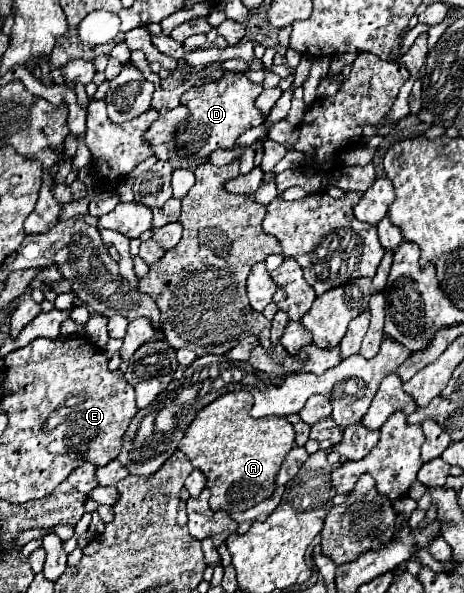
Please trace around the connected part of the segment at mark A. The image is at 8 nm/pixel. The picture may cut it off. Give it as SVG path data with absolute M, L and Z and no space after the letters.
M246 390L228 392L202 408L178 442L192 466L206 476L212 510L244 512L270 498L276 488L274 478L286 454L294 448L294 426L286 418L252 418L250 408L252 396Z

